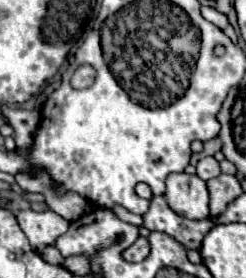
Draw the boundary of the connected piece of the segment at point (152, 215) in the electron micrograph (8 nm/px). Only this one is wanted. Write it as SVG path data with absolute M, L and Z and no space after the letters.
M163 196L151 198L151 208L143 214L147 230L159 230L179 240L187 248L199 250L203 236L211 230L211 220L189 220L175 214Z

